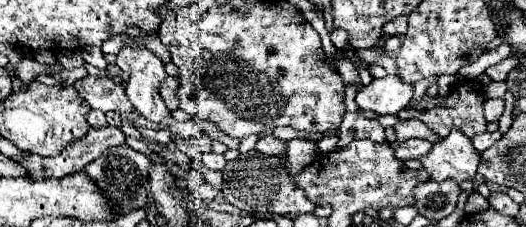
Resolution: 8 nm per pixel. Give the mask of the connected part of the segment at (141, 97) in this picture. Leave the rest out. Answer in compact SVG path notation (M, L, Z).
M140 44L140 46L124 46L124 48L118 52L118 56L116 56L116 64L118 64L120 70L124 70L124 72L128 74L126 96L128 96L128 100L132 102L134 110L136 110L138 114L142 114L144 118L148 118L148 120L158 122L158 124L164 126L164 130L158 130L158 132L156 132L156 130L138 128L138 130L142 132L142 136L146 136L150 142L154 142L154 144L160 146L160 148L158 148L158 154L160 154L160 156L164 156L164 158L180 164L184 170L190 170L190 158L174 148L172 138L176 138L176 136L178 136L178 138L192 138L192 136L200 134L202 130L198 128L198 124L196 124L194 120L178 122L178 120L174 120L174 118L170 116L170 110L166 108L166 104L164 104L164 100L162 100L162 96L160 96L160 86L162 86L162 82L164 82L166 76L168 76L166 70L164 70L164 62L162 62L154 52L150 52L146 46Z

